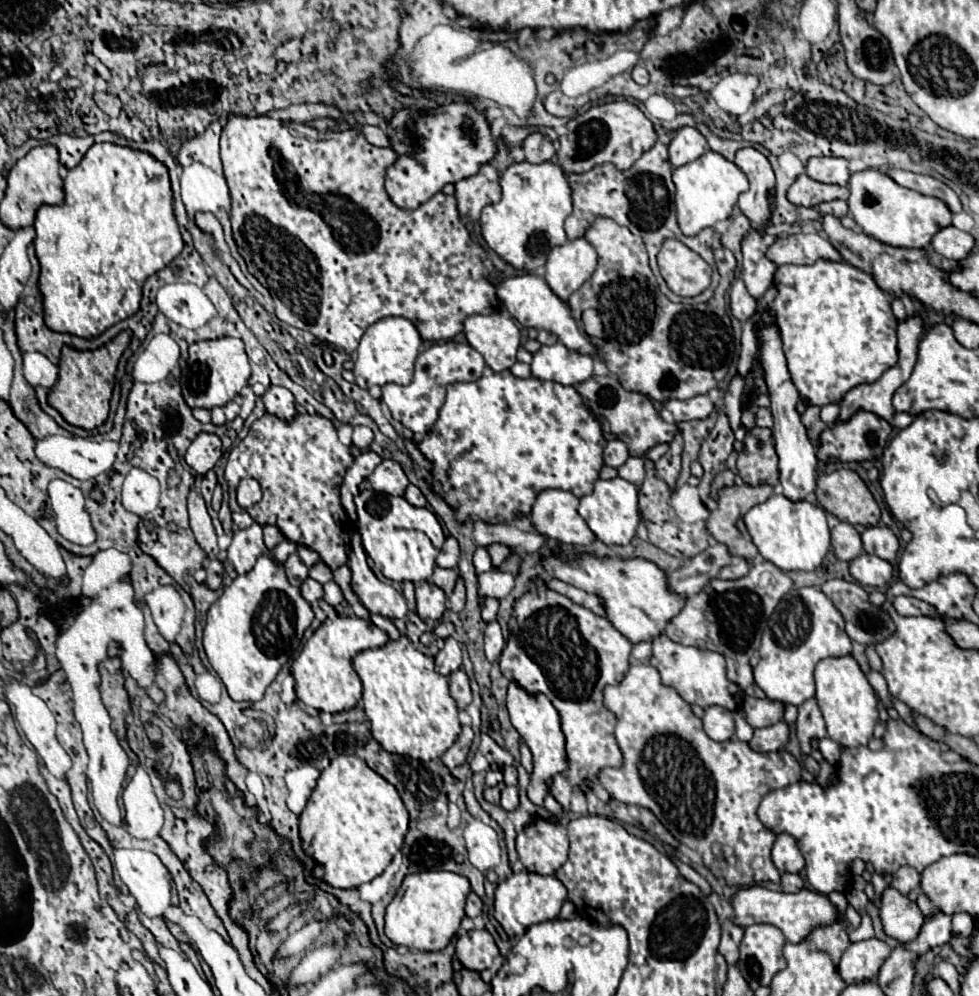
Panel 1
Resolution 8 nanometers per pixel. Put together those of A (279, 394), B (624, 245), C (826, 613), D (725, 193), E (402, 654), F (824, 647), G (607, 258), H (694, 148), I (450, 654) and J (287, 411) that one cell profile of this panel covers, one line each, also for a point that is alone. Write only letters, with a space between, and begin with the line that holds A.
A J
B G
C F
D
E
H
I

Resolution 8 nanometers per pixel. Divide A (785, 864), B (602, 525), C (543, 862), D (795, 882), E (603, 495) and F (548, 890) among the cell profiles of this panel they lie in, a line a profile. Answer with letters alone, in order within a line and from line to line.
A
B E
C
D
F

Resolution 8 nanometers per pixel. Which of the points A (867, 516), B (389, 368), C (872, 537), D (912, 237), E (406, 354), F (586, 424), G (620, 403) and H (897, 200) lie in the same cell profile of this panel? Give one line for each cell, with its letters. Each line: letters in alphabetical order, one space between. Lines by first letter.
A
B E
C
D H
F
G

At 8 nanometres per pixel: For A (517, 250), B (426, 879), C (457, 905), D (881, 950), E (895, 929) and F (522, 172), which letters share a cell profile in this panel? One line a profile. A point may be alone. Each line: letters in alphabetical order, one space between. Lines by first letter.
A F
B C
D
E

